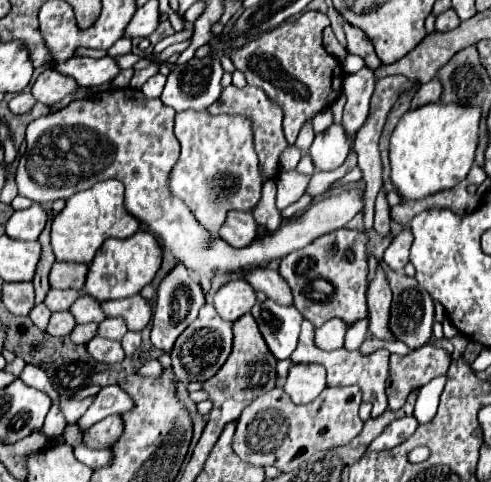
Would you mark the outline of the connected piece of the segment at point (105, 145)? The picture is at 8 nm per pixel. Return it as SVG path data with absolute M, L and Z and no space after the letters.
M133 88L99 92L99 94L93 94L89 98L75 100L67 108L63 108L55 114L41 116L27 126L27 152L21 156L19 166L17 166L19 194L33 200L33 202L39 202L39 204L51 204L57 198L67 200L75 192L91 188L97 182L97 176L121 180L125 184L125 208L135 218L143 220L155 236L159 236L163 246L169 248L183 262L183 266L191 272L191 276L195 276L195 280L199 280L205 294L208 294L211 288L211 278L217 276L217 268L221 272L229 272L229 270L237 270L237 268L243 268L243 266L249 266L249 264L261 266L261 264L267 264L273 258L283 258L289 252L303 248L305 244L309 244L317 236L323 236L331 230L343 228L365 206L363 188L355 186L355 188L343 190L337 196L323 198L321 202L311 206L301 218L287 220L285 224L281 224L281 228L277 232L267 234L263 238L255 238L253 244L247 246L247 248L237 250L237 248L229 246L225 240L213 240L211 242L209 232L195 220L195 216L189 212L189 208L183 204L183 200L179 200L177 196L173 196L169 192L171 168L179 160L179 142L173 134L173 118L175 118L173 108L167 108L161 100L149 100L149 98L143 96L141 90L133 90Z

